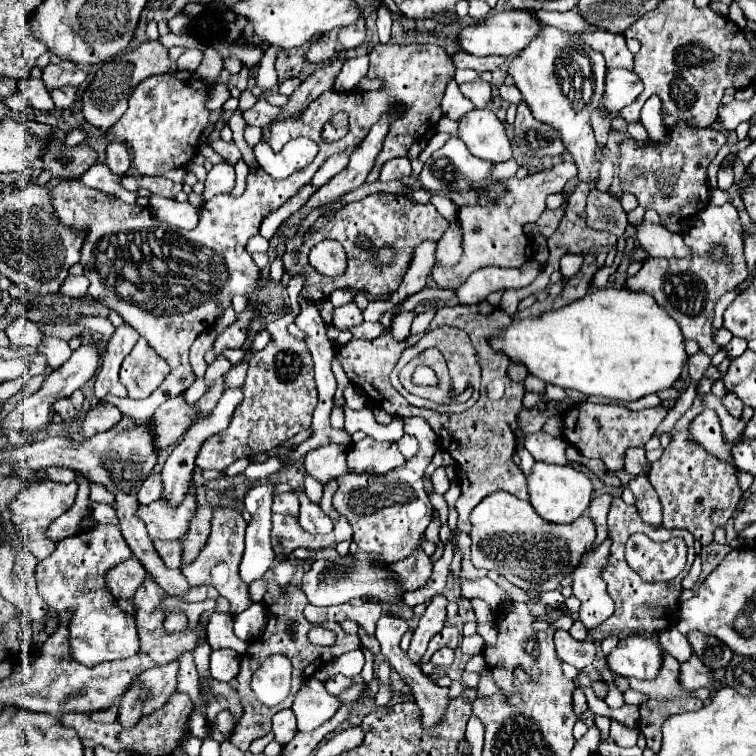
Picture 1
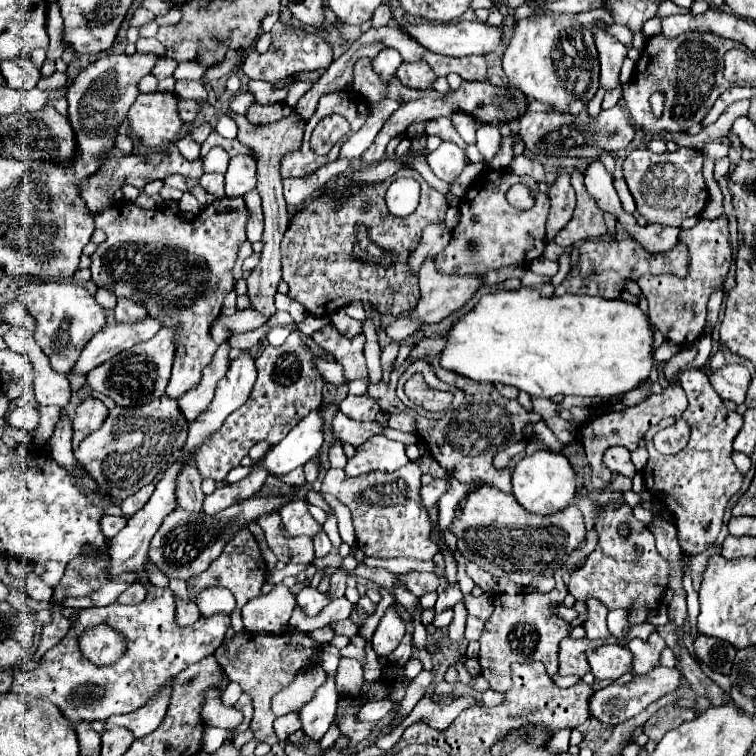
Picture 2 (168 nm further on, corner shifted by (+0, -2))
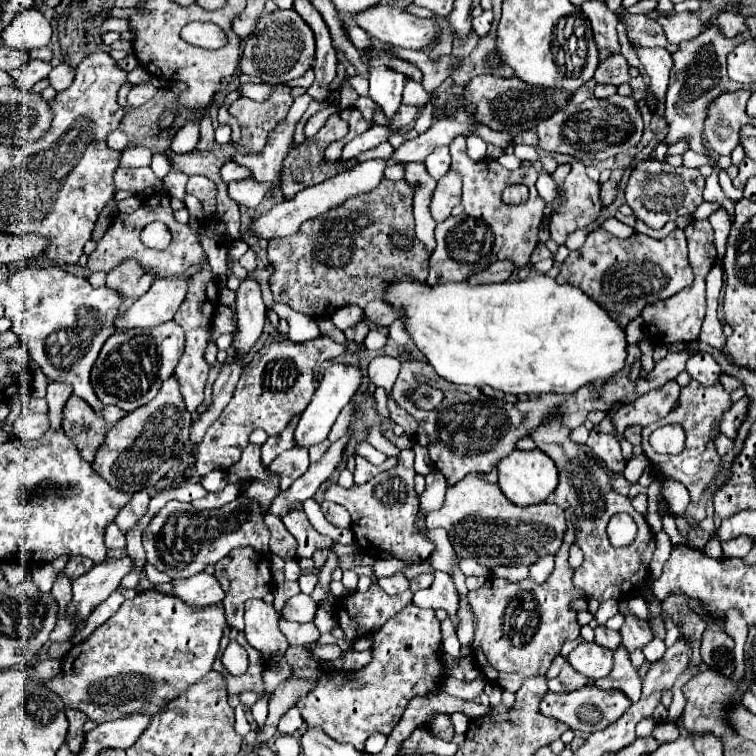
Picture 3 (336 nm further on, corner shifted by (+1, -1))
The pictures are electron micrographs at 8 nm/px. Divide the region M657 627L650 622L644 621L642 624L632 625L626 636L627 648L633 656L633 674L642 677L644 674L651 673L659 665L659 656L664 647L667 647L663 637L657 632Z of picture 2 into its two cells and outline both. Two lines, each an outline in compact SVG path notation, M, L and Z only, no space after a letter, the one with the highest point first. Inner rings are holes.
M644 621L642 624L632 625L628 630L628 636L626 636L626 643L630 642L634 638L640 638L646 640L652 632L656 632L657 627L650 622Z
M657 631L652 632L646 640L640 638L630 640L627 648L633 656L633 674L642 677L644 674L651 673L659 665L660 653L664 647L667 647L666 645L665 640Z

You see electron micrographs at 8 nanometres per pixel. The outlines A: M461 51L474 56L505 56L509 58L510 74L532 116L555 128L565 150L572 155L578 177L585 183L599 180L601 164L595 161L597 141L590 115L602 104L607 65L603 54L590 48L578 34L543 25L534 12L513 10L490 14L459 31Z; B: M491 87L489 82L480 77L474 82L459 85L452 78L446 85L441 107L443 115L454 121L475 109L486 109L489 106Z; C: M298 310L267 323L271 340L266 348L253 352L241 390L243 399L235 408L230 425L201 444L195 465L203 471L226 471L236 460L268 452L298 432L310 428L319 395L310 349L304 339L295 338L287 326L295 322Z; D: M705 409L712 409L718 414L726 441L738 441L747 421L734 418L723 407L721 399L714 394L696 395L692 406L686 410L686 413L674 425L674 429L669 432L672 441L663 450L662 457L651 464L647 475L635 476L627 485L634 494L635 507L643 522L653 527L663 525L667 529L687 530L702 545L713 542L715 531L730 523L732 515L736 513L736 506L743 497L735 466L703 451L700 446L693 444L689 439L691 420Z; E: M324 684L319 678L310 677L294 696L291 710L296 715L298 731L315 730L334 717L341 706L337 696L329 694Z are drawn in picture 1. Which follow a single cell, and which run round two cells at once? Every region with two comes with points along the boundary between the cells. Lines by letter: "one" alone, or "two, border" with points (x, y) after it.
A: two, border (543, 25), (533, 39), (514, 56), (509, 58)
B: two, border (459, 85), (459, 89), (473, 103), (475, 108)
C: one
D: two, border (647, 475), (646, 477), (660, 502), (662, 524)
E: one

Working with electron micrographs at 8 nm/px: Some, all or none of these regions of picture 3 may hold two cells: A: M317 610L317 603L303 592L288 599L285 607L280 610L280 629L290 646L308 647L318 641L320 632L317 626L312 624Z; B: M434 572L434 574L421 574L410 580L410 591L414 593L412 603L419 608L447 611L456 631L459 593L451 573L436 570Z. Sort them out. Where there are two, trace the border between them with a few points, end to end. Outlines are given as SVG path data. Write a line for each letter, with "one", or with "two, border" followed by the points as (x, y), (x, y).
A: two, border (281, 618), (296, 622), (311, 622)
B: two, border (434, 574), (430, 585), (418, 590), (414, 594)

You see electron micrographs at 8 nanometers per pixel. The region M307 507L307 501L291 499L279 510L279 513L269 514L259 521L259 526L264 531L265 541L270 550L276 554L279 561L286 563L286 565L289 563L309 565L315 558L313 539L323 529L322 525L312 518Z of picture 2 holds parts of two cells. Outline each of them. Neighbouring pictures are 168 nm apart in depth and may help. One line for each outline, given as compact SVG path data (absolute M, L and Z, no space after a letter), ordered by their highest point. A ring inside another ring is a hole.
M291 499L279 510L281 524L283 524L287 536L315 539L315 536L323 531L322 525L312 518L307 507L307 501Z
M279 513L261 518L259 526L264 531L267 545L279 561L286 565L289 563L309 565L313 562L315 558L313 539L287 536Z

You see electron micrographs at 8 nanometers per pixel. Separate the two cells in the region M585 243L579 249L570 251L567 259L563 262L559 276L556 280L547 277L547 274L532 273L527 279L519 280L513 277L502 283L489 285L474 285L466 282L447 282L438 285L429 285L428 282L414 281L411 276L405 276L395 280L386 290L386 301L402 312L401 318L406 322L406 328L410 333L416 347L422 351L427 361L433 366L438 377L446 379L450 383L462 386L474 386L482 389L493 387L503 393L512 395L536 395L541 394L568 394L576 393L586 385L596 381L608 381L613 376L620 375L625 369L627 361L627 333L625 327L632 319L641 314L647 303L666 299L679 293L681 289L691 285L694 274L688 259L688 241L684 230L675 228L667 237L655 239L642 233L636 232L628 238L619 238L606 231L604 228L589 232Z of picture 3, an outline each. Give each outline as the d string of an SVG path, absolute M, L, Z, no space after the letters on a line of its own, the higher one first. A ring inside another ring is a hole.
M604 228L589 232L586 238L581 248L570 251L563 262L559 276L556 277L556 282L581 289L588 297L593 298L593 301L600 304L602 309L608 310L621 326L626 327L632 319L640 315L647 303L672 297L694 281L688 259L688 241L684 230L680 228L675 228L663 239L655 239L638 232L631 237L621 239Z
M532 273L523 280L514 276L489 285L447 282L434 286L405 276L387 288L386 301L402 312L408 333L438 377L457 385L493 387L516 396L567 395L596 381L608 381L625 369L628 345L625 327L581 289L557 284L547 274Z

